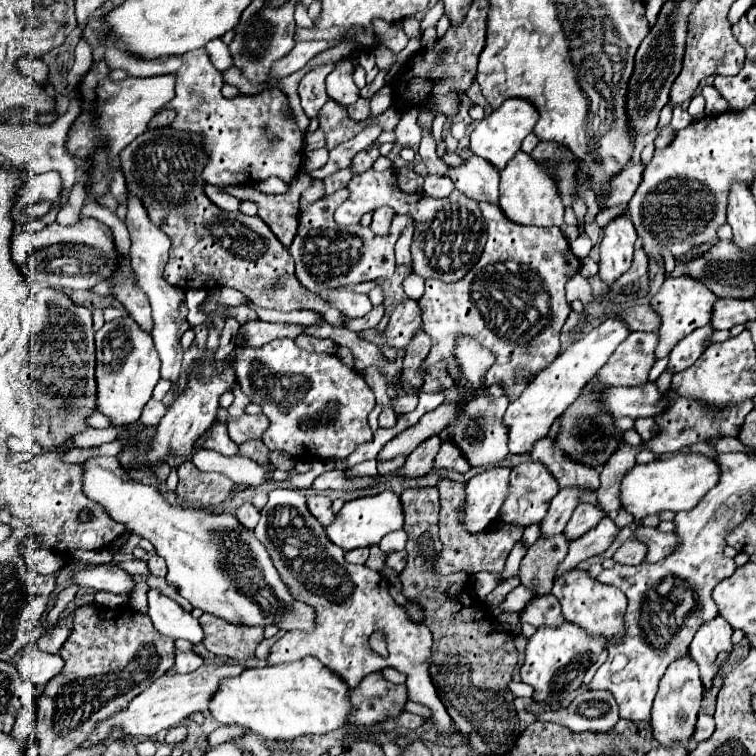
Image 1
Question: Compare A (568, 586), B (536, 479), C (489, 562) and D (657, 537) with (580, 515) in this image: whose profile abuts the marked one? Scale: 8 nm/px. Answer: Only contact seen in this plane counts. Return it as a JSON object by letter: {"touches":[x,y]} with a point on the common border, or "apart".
{"A":"apart","B":"apart","C":"apart","D":"apart"}

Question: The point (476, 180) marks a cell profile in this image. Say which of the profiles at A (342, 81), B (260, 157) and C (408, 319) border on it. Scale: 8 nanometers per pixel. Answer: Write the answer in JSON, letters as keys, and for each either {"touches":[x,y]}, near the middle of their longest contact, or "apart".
{"A":"apart","B":"apart","C":"apart"}

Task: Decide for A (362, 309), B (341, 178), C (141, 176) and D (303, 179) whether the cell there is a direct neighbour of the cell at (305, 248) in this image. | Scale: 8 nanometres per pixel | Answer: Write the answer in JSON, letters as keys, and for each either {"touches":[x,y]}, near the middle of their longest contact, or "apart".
{"A":{"touches":[337,288]},"B":{"touches":[336,190]},"C":{"touches":[298,279]},"D":{"touches":[296,229]}}

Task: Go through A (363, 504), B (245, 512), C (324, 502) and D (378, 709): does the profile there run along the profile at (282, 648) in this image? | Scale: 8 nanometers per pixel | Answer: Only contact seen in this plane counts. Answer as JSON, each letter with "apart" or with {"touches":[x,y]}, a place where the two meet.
{"A":{"touches":[332,542]},"B":{"touches":[258,520]},"C":{"touches":[312,514]},"D":{"touches":[363,678]}}

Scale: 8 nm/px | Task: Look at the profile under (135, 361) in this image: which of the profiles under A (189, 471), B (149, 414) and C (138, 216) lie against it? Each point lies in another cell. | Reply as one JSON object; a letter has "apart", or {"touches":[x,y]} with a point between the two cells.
{"A":"apart","B":{"touches":[143,408]},"C":{"touches":[157,355]}}

